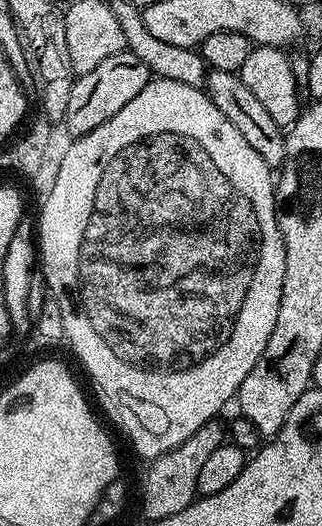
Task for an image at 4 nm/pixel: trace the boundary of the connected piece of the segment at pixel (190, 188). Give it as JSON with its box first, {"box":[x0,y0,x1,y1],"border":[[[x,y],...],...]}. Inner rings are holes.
{"box":[37,79,285,459],"border":[[[152,79],[143,88],[141,95],[137,95],[137,99],[125,103],[125,107],[121,107],[121,111],[117,111],[117,115],[113,115],[108,121],[101,123],[101,127],[89,131],[84,137],[72,140],[71,145],[64,151],[64,155],[60,159],[59,170],[52,189],[47,191],[42,198],[44,201],[43,210],[39,213],[39,225],[37,221],[37,253],[41,258],[41,269],[43,265],[43,277],[47,280],[48,287],[51,288],[48,289],[50,296],[57,299],[57,303],[61,307],[61,319],[65,319],[66,344],[68,346],[71,344],[76,359],[83,364],[84,371],[91,376],[91,381],[95,384],[96,391],[99,392],[99,401],[103,404],[104,411],[111,416],[112,423],[119,425],[120,431],[131,440],[132,447],[141,456],[147,457],[146,459],[154,459],[160,457],[162,453],[176,449],[178,445],[185,443],[185,439],[189,439],[189,435],[193,435],[206,421],[216,420],[220,416],[218,413],[226,407],[227,400],[230,397],[232,400],[238,394],[241,383],[245,383],[245,375],[249,375],[249,371],[253,371],[257,359],[261,359],[261,351],[265,351],[265,343],[269,343],[269,335],[273,335],[273,323],[277,323],[277,307],[281,307],[281,287],[285,279],[285,247],[283,246],[283,236],[279,230],[277,202],[275,200],[276,182],[273,180],[273,169],[271,173],[266,159],[259,153],[262,152],[256,146],[251,145],[245,139],[245,135],[241,135],[241,131],[237,131],[237,127],[233,127],[233,123],[229,123],[229,119],[225,119],[225,115],[221,115],[221,111],[212,103],[211,98],[202,88],[194,89],[185,83]]]}

